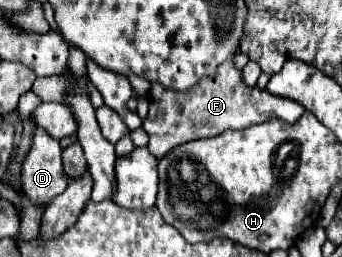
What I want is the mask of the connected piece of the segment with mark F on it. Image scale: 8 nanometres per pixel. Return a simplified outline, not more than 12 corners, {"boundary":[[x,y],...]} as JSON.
{"boundary":[[234,61],[186,93],[154,83],[144,131],[158,159],[194,139],[304,107],[246,87]]}

